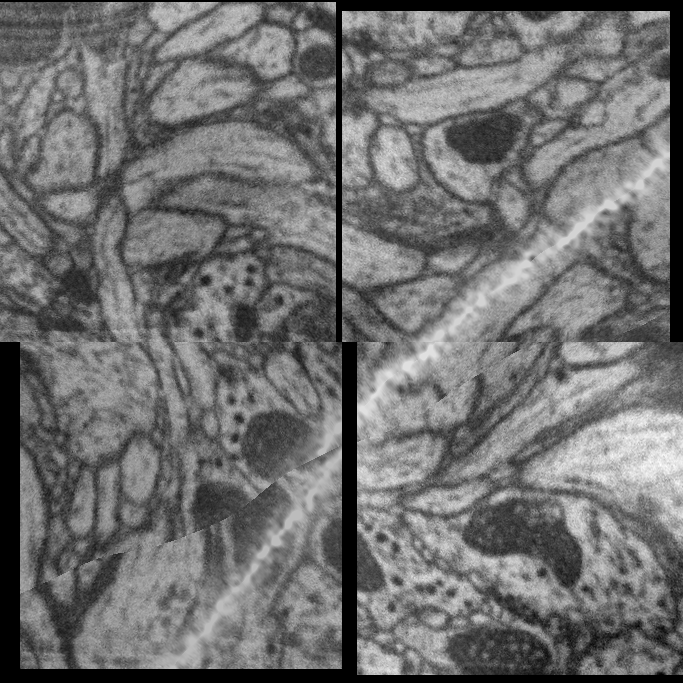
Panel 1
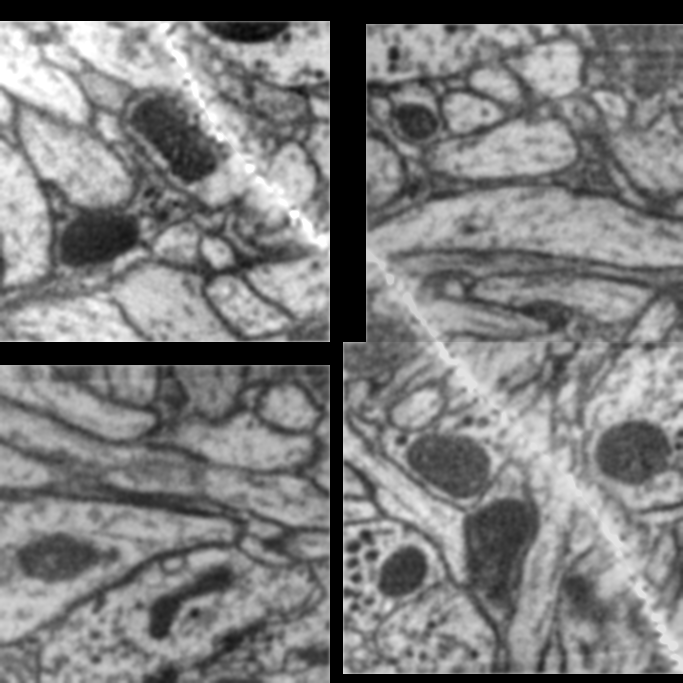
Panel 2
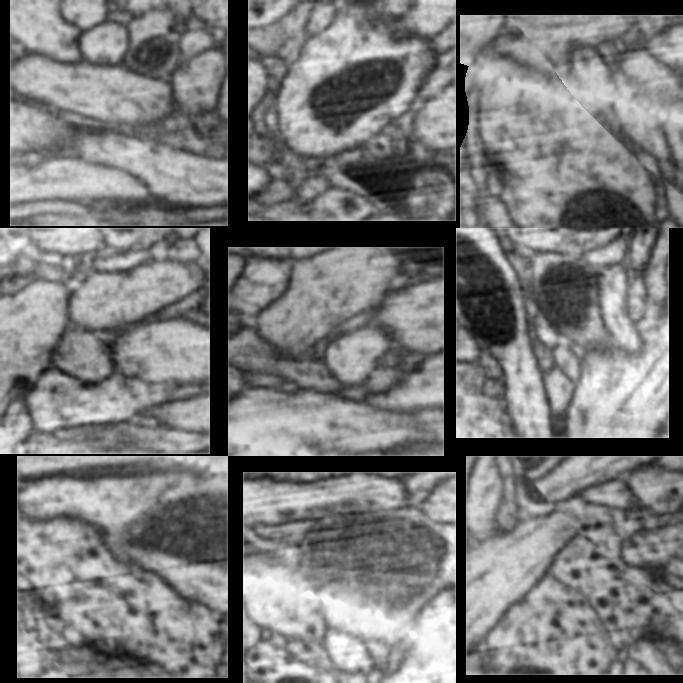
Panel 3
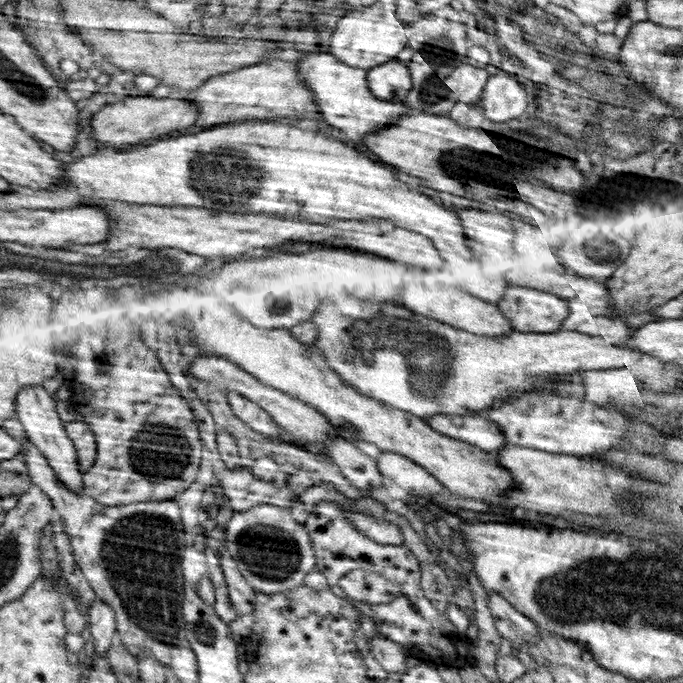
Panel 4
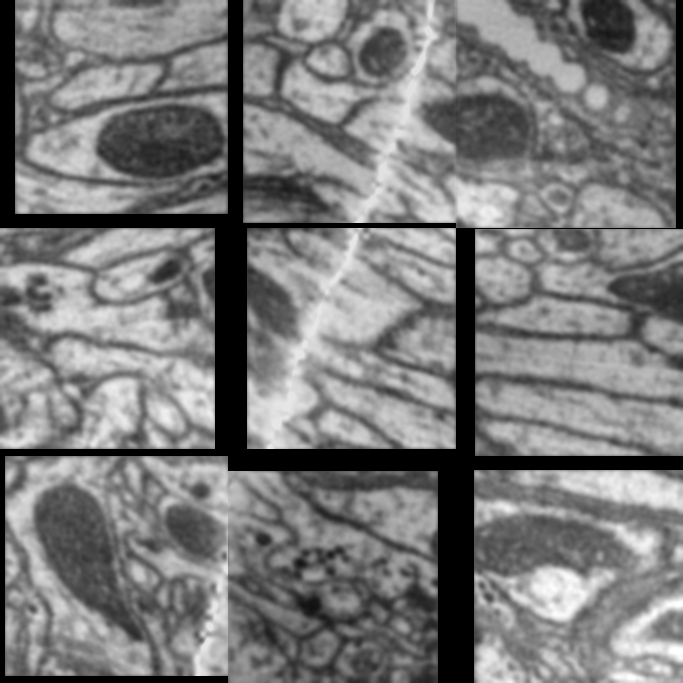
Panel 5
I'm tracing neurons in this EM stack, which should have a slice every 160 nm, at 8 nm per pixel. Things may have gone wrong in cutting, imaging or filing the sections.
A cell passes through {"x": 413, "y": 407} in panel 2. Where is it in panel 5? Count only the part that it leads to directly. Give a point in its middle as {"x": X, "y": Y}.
{"x": 336, "y": 426}

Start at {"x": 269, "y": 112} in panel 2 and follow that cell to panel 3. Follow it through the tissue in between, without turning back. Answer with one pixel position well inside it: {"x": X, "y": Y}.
{"x": 285, "y": 39}

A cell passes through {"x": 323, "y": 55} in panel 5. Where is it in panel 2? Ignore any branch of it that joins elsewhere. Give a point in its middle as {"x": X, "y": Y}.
{"x": 463, "y": 113}

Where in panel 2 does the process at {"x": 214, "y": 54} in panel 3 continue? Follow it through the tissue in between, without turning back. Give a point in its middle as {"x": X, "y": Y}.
{"x": 380, "y": 178}

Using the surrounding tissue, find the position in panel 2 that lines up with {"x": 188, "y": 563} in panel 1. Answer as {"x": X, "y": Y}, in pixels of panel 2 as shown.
{"x": 568, "y": 586}

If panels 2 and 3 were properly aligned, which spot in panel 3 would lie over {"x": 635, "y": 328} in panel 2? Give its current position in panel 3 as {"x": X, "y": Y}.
{"x": 590, "y": 40}

